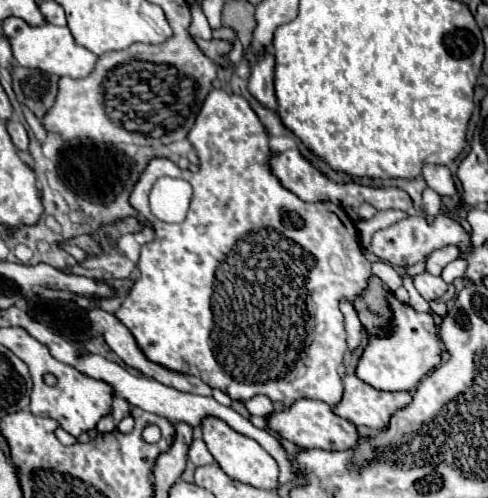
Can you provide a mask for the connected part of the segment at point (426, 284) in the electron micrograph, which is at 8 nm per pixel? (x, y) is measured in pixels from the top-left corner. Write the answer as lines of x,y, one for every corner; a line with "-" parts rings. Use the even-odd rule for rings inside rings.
423,272
423,274
415,276
415,288
425,300
433,300
433,298
439,298
445,294
447,284
439,276

